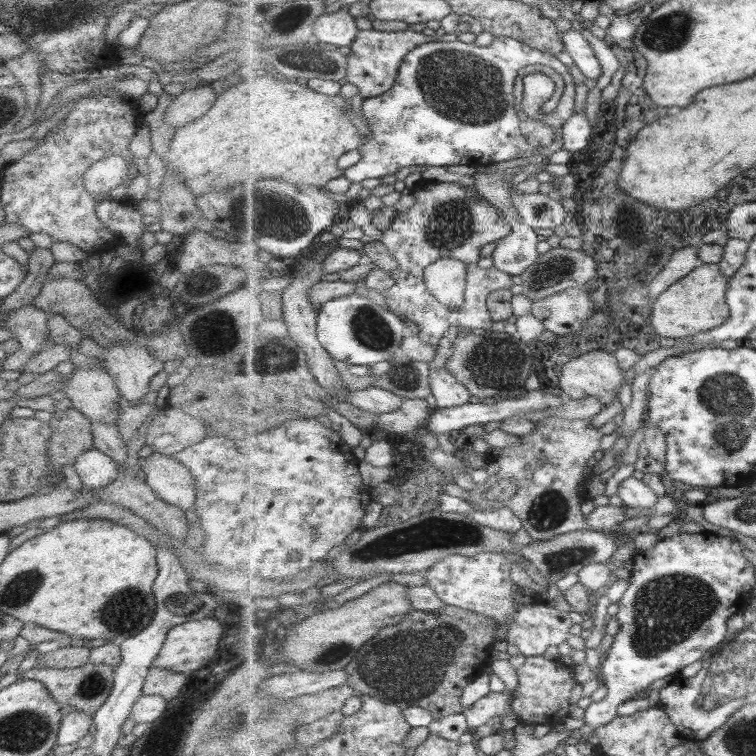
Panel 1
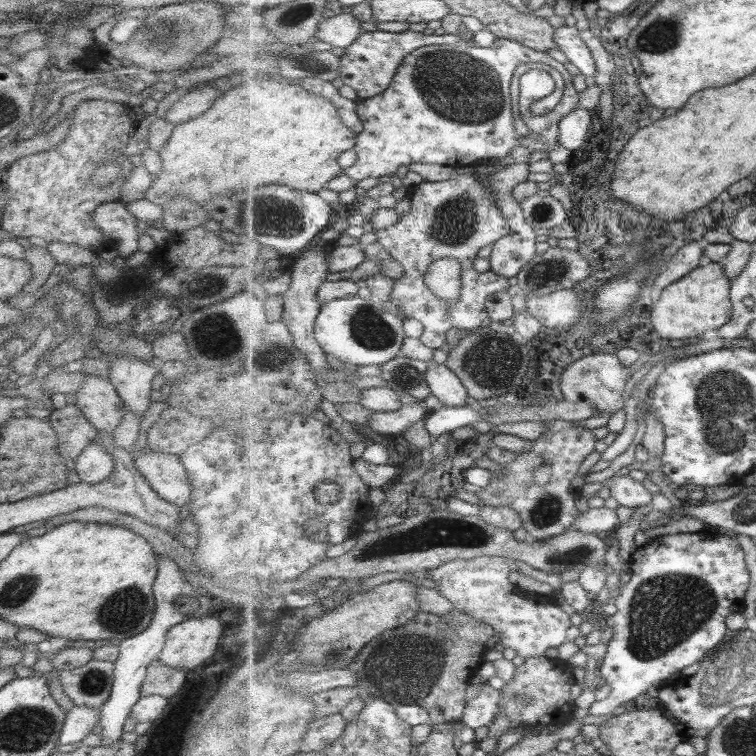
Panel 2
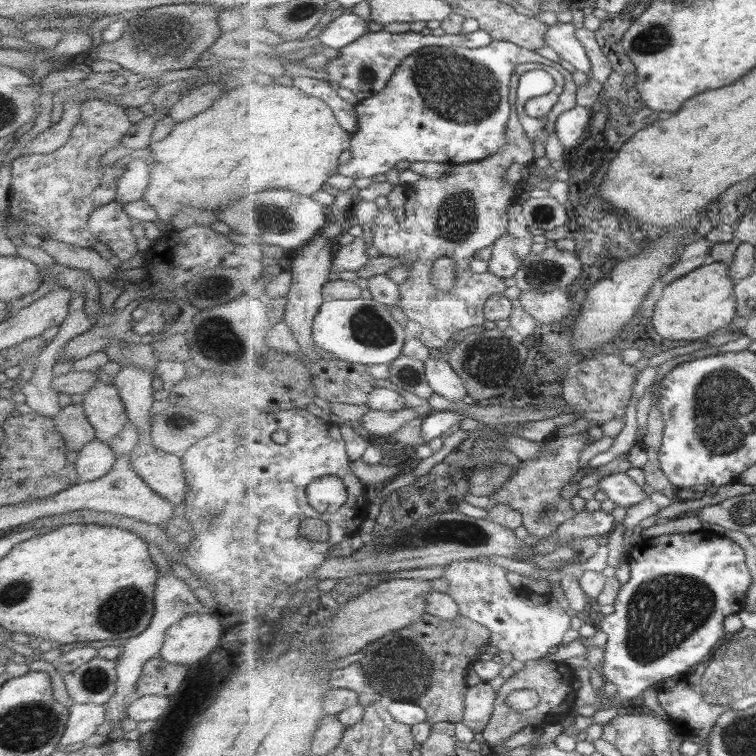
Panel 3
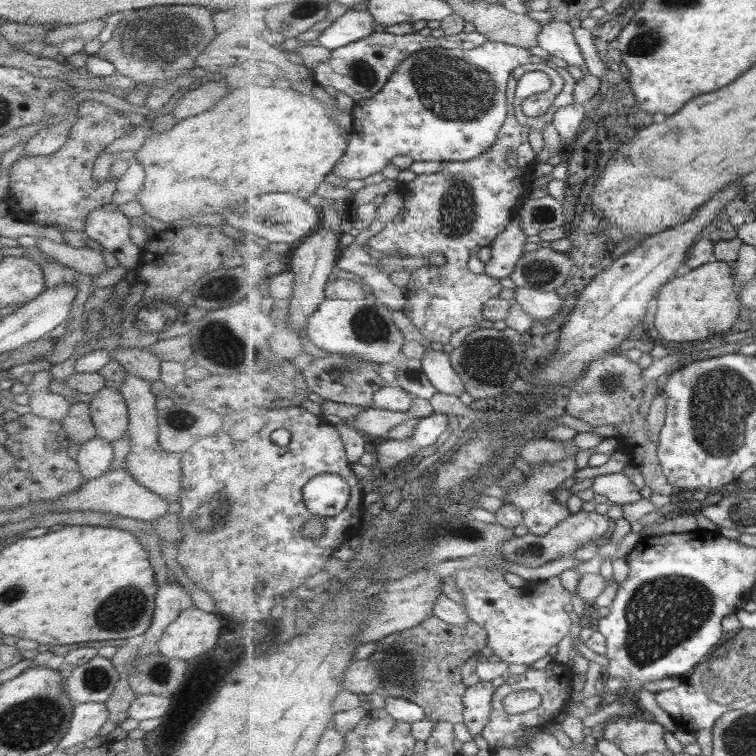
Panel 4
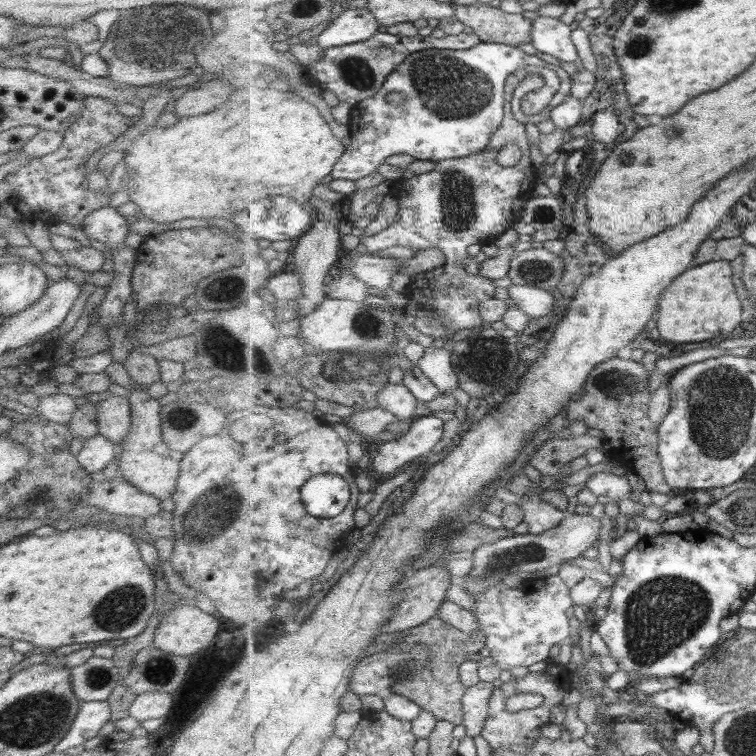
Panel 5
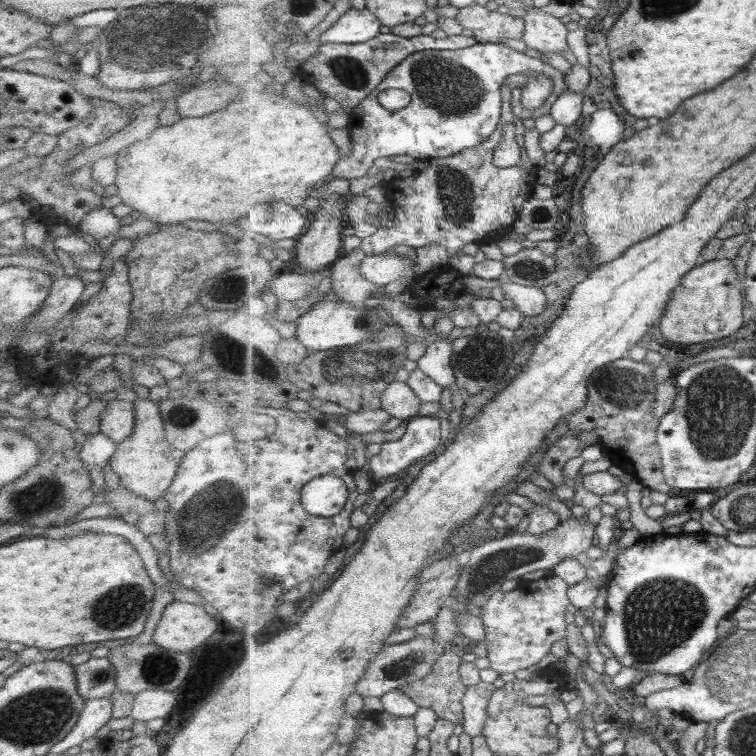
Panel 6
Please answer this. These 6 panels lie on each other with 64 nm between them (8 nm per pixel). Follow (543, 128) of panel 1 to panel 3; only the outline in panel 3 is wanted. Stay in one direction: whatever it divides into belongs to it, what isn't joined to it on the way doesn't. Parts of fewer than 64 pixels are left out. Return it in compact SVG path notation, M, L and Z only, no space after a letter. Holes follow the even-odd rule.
M528 63L517 66L509 84L511 116L505 128L505 146L485 161L456 165L451 167L451 173L442 178L421 177L415 183L407 185L404 221L373 230L371 244L381 255L393 256L405 262L410 272L408 278L400 284L399 307L408 319L420 324L422 332L419 338L429 348L445 347L453 332L485 324L485 320L488 320L485 313L487 300L494 294L507 290L503 277L488 270L485 273L473 272L471 260L477 258L478 250L494 246L496 240L508 233L510 220L507 207L517 205L517 189L521 184L509 184L504 178L507 170L514 163L528 164L528 167L532 167L532 141L521 124L516 107L521 76L537 68L552 74L556 86L550 94L529 100L525 110L533 118L547 116L565 90L565 78L553 65ZM441 257L449 257L455 261L455 284L450 291L443 291L433 284L433 267L437 258Z

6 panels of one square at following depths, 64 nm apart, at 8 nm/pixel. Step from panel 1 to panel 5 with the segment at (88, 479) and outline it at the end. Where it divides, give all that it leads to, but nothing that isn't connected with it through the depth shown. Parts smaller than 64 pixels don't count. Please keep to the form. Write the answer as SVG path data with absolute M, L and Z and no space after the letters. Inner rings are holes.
M99 433L84 439L82 443L80 451L76 454L77 462L88 475L97 477L100 471L116 458L115 444Z

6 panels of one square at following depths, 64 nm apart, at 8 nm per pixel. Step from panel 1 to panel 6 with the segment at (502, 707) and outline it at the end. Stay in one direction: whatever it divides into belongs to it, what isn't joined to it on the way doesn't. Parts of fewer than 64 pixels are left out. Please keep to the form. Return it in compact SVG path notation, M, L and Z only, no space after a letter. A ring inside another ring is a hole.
M481 681L469 686L463 697L464 732L471 738L483 735L486 722L489 720L488 708L496 688L493 684Z

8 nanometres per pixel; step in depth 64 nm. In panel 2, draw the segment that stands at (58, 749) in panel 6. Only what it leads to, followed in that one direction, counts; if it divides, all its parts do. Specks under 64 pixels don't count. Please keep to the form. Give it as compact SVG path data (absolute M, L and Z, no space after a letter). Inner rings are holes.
M75 706L66 711L63 728L60 730L58 744L73 744L83 740L99 722L99 708Z

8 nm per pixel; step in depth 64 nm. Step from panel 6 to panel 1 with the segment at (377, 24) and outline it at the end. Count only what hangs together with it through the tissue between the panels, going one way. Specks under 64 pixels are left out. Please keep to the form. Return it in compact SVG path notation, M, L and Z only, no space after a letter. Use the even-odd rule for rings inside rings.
M342 8L334 13L324 13L315 24L314 32L314 42L330 44L338 48L351 47L360 31L357 30L355 18Z

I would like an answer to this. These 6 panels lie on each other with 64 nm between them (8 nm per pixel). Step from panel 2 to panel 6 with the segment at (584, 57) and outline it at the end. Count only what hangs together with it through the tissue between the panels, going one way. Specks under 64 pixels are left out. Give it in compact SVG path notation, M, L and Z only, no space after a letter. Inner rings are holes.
M528 10L523 18L526 30L522 41L527 47L552 54L569 51L569 28L559 18L539 10Z

